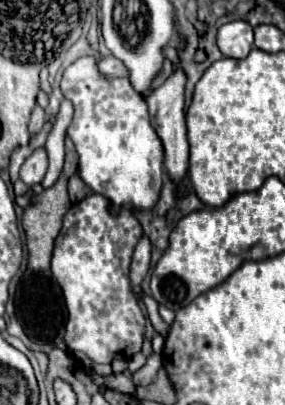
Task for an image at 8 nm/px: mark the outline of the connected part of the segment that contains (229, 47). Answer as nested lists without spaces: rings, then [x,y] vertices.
[[[233,20],[221,26],[217,46],[227,58],[245,58],[253,46],[253,26],[245,20]]]

